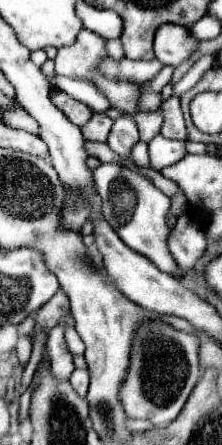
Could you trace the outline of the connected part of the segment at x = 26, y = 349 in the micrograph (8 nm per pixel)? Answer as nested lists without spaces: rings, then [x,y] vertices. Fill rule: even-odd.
[[[20,336],[18,338],[18,344],[16,344],[16,352],[18,352],[18,358],[20,362],[26,366],[28,358],[30,358],[30,350],[32,350],[32,342],[30,342],[30,336]]]

